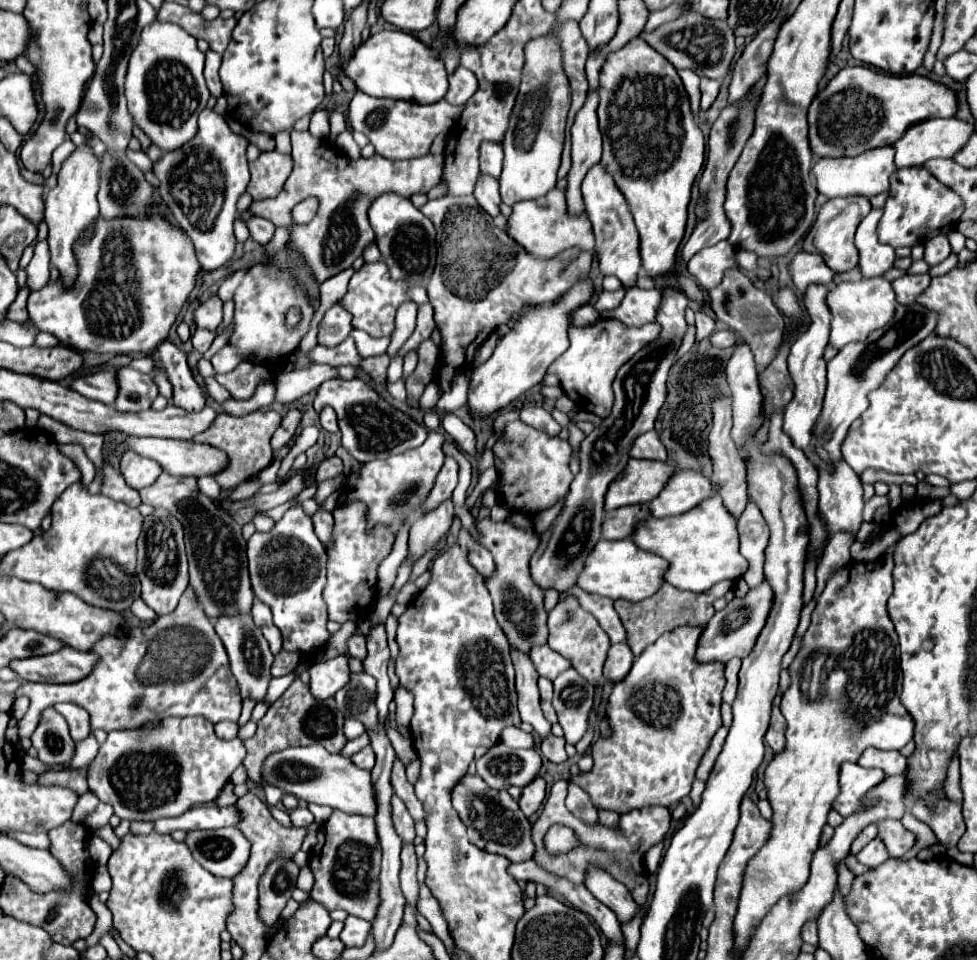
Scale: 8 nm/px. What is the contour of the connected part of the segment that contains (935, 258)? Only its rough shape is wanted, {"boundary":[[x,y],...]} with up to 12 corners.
{"boundary":[[946,235],[924,243],[924,261],[932,267],[952,253]]}

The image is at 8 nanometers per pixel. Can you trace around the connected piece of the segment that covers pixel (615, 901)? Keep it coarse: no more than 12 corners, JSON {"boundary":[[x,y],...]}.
{"boundary":[[590,867],[584,885],[622,925],[640,913],[628,889]]}

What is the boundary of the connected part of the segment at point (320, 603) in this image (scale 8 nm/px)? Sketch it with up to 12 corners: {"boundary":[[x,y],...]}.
{"boundary":[[292,507],[248,539],[254,595],[284,649],[330,641],[326,549]]}

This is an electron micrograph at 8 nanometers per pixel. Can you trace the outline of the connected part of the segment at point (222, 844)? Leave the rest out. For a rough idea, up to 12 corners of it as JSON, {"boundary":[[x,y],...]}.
{"boundary":[[238,827],[188,831],[194,859],[234,879],[250,845]]}

